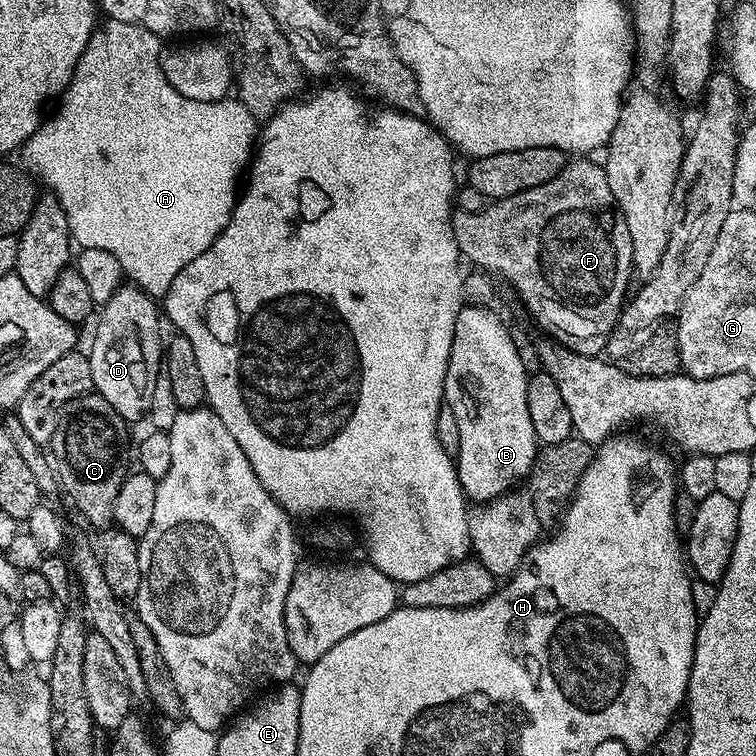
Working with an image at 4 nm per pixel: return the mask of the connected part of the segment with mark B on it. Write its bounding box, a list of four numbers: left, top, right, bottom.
[444,307,538,502]

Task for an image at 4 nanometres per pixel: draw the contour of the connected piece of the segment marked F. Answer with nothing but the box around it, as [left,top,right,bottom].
[452,158,634,350]

